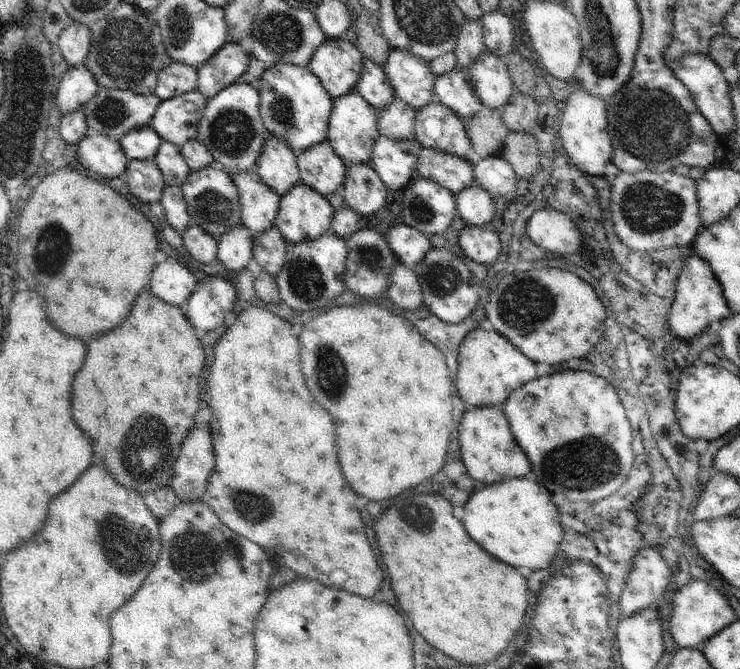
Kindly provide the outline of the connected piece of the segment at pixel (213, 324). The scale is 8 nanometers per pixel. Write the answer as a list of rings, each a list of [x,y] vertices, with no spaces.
[[[204,276],[196,284],[188,304],[184,304],[186,318],[202,334],[223,326],[226,313],[236,302],[236,284],[224,277]]]

